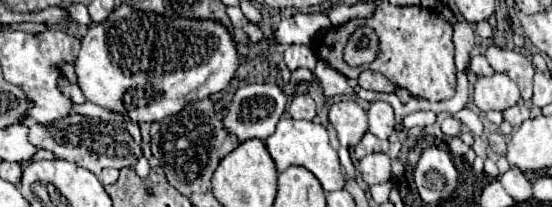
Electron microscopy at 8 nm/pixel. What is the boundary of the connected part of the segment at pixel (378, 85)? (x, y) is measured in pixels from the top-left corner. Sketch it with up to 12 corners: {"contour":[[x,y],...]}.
{"contour":[[362,71],[358,85],[394,93],[396,85],[378,71]]}

